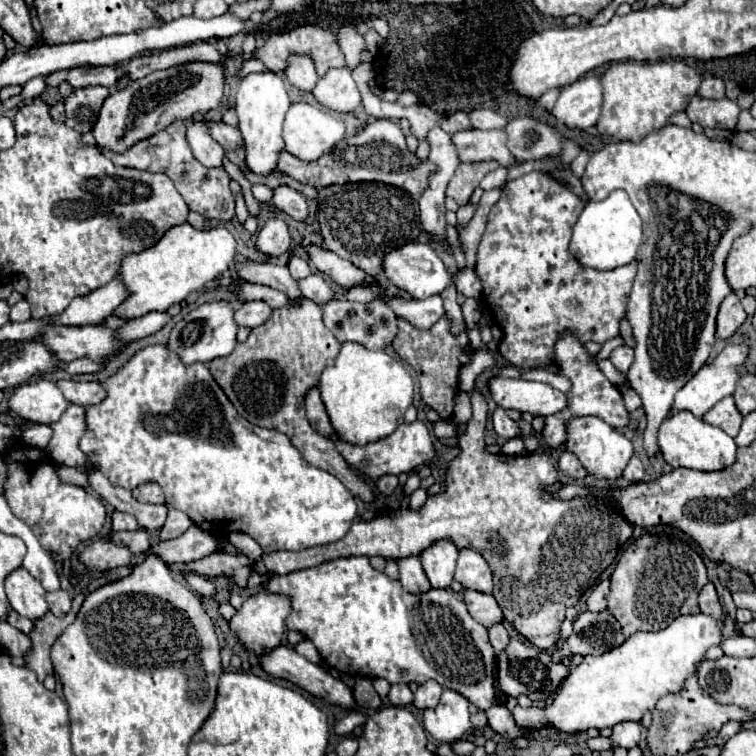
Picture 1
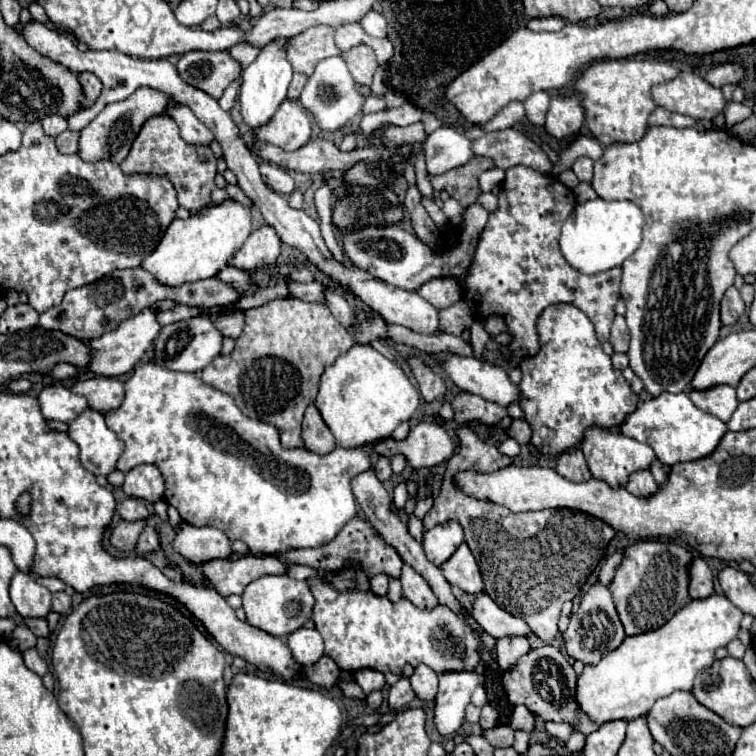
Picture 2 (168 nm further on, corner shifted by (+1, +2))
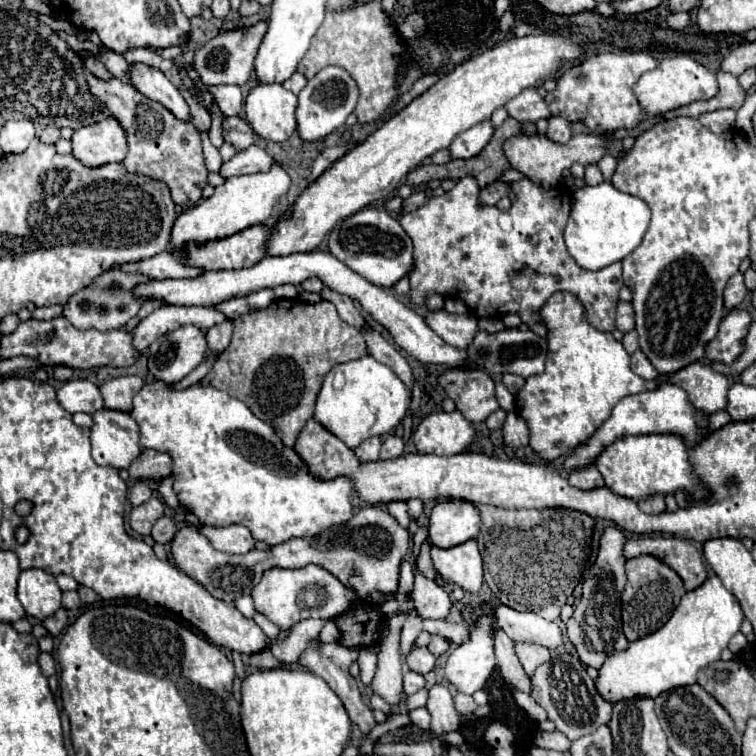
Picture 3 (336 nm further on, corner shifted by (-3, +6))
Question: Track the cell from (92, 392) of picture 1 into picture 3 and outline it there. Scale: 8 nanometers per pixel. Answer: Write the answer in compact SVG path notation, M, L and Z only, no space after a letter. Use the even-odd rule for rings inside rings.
M127 375L127 377L117 377L101 385L101 395L105 401L107 409L117 409L117 411L131 411L133 409L133 397L139 393L145 385L145 379Z

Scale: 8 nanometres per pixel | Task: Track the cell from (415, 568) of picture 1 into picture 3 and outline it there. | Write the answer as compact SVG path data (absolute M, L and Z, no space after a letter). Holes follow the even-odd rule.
M415 573L415 587L411 593L419 617L425 619L447 619L451 613L451 599L447 591L435 581L423 577L421 573Z

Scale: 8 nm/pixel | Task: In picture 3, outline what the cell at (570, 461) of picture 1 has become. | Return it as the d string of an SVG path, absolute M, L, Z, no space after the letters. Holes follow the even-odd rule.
M589 465L581 471L575 471L567 477L567 481L577 487L577 489L583 489L583 491L589 491L589 489L597 489L597 487L603 487L603 477L601 473L597 471L595 465Z

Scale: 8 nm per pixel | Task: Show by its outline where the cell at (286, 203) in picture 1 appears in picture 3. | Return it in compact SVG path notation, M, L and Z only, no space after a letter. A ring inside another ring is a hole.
M251 145L239 153L235 153L229 161L225 161L219 169L221 177L235 177L235 175L249 175L249 173L259 173L259 171L267 171L273 165L273 157L257 147Z

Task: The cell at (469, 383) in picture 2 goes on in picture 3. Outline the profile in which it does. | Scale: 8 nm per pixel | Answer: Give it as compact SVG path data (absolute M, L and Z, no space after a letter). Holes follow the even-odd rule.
M325 251L291 253L287 257L265 255L253 267L239 269L239 271L203 271L201 275L197 275L193 279L155 279L155 281L149 281L149 283L139 283L133 289L133 297L135 299L157 299L157 301L163 301L167 305L211 307L211 305L219 305L219 303L223 303L227 299L245 297L249 293L255 293L255 291L267 289L267 287L273 289L273 287L285 285L285 283L301 285L309 277L319 277L325 283L325 287L329 287L331 291L337 291L341 295L351 297L353 301L359 301L361 307L377 323L381 323L391 333L395 343L401 349L405 349L411 357L415 357L415 359L419 359L423 363L441 363L441 365L447 365L447 367L467 365L467 353L465 351L447 345L435 331L429 329L429 325L425 323L423 317L419 317L411 307L399 303L389 289L383 289L383 287L377 287L377 285L369 283L365 277L361 277L359 273L355 273L353 269L349 269L347 265L343 265L339 259L331 257L331 253L325 253Z

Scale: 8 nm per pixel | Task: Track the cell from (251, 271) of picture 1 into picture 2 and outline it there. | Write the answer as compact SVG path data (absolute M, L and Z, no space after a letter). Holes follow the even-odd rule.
M285 277L285 283L289 287L291 297L303 299L303 301L319 301L319 303L323 303L323 285L319 281L299 283L299 281L293 281L291 277Z

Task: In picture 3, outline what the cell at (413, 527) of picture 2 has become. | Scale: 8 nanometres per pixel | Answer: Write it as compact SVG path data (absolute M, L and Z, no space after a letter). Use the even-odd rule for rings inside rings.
M427 541L421 545L421 555L419 555L419 561L417 561L417 571L419 571L421 575L429 577L431 581L435 581L437 585L447 587L445 579L435 571L435 567L433 567L433 563L431 563L431 557L429 557L429 543L427 543Z

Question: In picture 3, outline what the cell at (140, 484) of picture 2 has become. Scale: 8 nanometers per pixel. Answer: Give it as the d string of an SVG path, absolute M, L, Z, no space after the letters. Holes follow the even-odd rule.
M145 449L141 457L137 457L129 467L129 475L133 479L151 479L155 483L165 479L169 473L171 473L171 455L155 449Z

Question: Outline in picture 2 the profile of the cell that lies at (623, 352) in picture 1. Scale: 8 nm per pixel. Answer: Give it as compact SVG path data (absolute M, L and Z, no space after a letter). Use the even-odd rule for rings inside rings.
M617 315L615 321L613 321L609 343L613 345L615 353L627 353L627 349L629 349L629 331L627 331L625 319L619 317L619 315Z

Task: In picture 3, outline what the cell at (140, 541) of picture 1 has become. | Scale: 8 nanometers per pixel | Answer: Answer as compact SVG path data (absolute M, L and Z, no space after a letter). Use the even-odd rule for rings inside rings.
M161 517L155 525L153 525L153 531L151 531L151 537L153 541L157 543L169 543L177 533L177 523L173 521L173 517Z

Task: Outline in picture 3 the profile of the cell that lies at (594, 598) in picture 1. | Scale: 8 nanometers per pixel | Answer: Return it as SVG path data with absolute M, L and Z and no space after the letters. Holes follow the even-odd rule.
M631 537L625 545L625 557L651 555L671 567L681 579L687 591L697 589L707 579L707 569L699 549L679 537Z

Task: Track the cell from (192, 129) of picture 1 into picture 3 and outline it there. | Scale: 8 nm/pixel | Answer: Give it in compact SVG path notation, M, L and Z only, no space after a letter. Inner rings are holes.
M131 63L127 77L129 77L129 83L139 93L167 107L177 119L191 121L189 105L185 103L181 93L173 87L173 83L157 67L151 67L145 63Z

